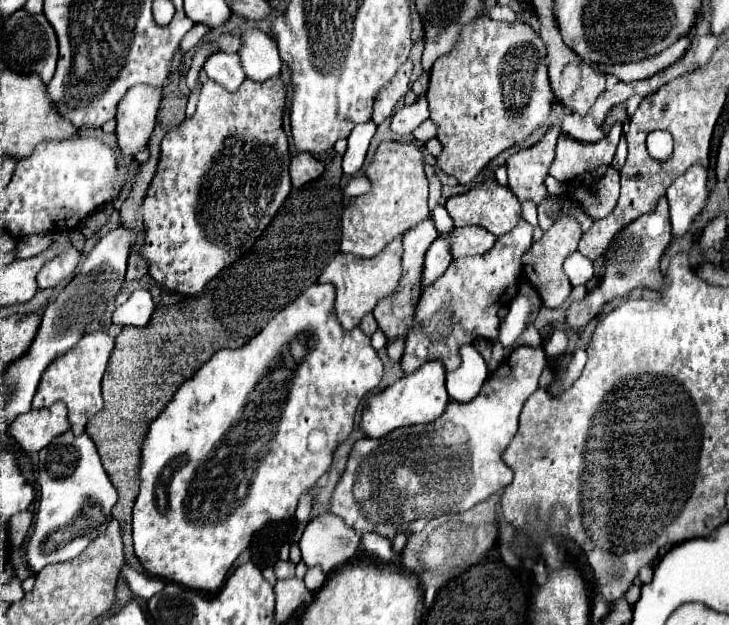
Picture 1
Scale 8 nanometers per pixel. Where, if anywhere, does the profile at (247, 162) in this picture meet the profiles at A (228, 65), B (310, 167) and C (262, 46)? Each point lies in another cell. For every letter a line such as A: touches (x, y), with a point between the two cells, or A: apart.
A: touches (225, 87)
B: touches (289, 172)
C: touches (261, 80)

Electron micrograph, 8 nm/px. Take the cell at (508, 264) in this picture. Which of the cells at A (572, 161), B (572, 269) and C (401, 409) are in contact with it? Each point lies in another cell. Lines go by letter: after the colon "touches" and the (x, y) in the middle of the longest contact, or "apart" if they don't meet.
A: apart
B: apart
C: touches (429, 361)

